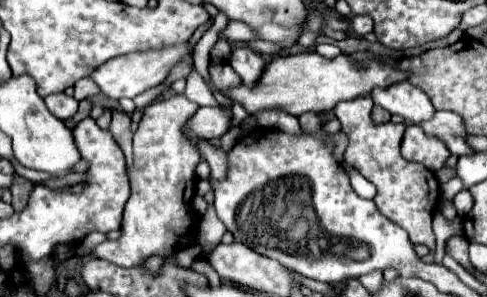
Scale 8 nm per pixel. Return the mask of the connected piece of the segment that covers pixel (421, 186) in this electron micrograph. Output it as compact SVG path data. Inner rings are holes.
M369 96L357 98L351 102L337 104L337 120L341 122L341 130L347 134L347 150L345 162L353 166L361 176L375 184L377 196L375 204L389 220L399 224L409 232L413 244L425 244L431 252L435 250L435 234L431 230L433 212L439 204L441 190L435 172L421 164L407 162L399 152L399 142L405 132L405 124L377 124L371 120L373 100Z

